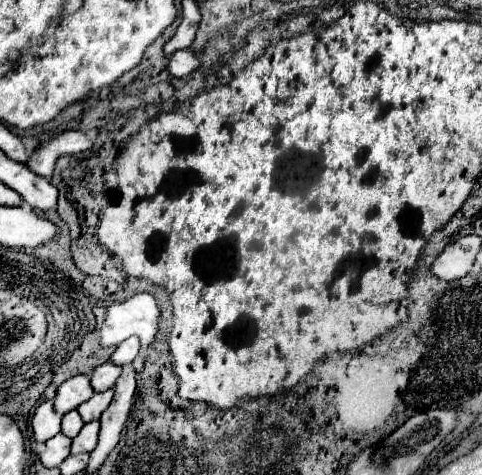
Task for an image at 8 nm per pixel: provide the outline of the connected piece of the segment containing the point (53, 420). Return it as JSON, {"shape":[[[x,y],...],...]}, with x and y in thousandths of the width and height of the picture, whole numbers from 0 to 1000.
{"shape":[[[108,842],[87,846],[66,880],[66,905],[71,905],[71,922],[75,931],[95,931],[108,918],[116,918],[124,909],[124,872],[112,867]]]}

